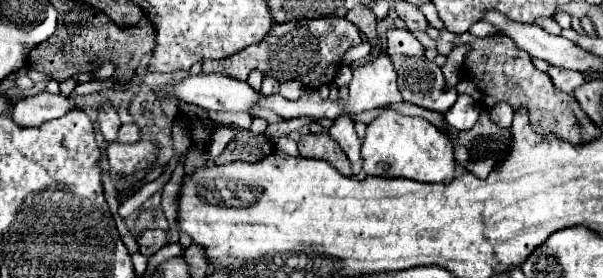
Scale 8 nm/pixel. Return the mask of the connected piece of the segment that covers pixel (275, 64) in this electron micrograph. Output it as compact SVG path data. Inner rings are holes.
M328 16L316 20L292 20L274 24L262 42L252 44L226 60L206 60L204 72L220 72L236 80L246 80L250 70L260 70L262 74L274 76L278 82L298 80L304 86L320 88L324 84L332 84L342 54L360 42L362 32L358 32L358 28L354 28L354 24L350 24L346 18Z

